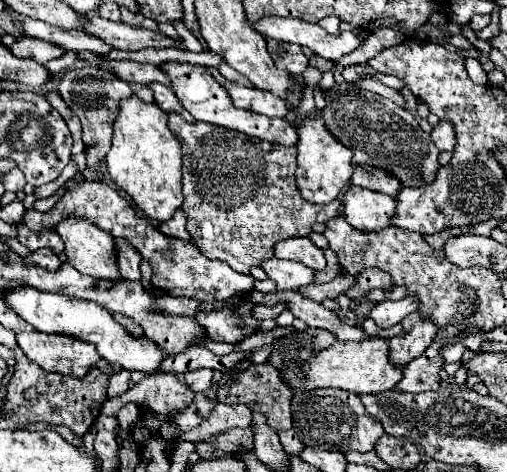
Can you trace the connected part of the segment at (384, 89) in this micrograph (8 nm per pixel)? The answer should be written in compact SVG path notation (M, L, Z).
M367 79L366 81L359 81L359 82L353 83L353 86L357 86L357 88L361 88L361 90L373 91L387 99L390 99L397 106L401 108L403 108L405 105L404 98L399 94L397 90L382 84L379 81Z

